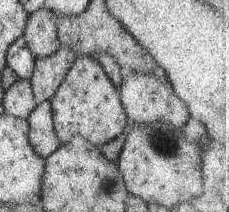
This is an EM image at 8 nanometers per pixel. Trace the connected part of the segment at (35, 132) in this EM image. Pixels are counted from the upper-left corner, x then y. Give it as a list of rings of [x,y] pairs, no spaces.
[[[46,101],[38,104],[26,121],[30,125],[28,139],[34,147],[34,153],[42,155],[42,159],[46,160],[61,146],[55,133],[52,103]]]

